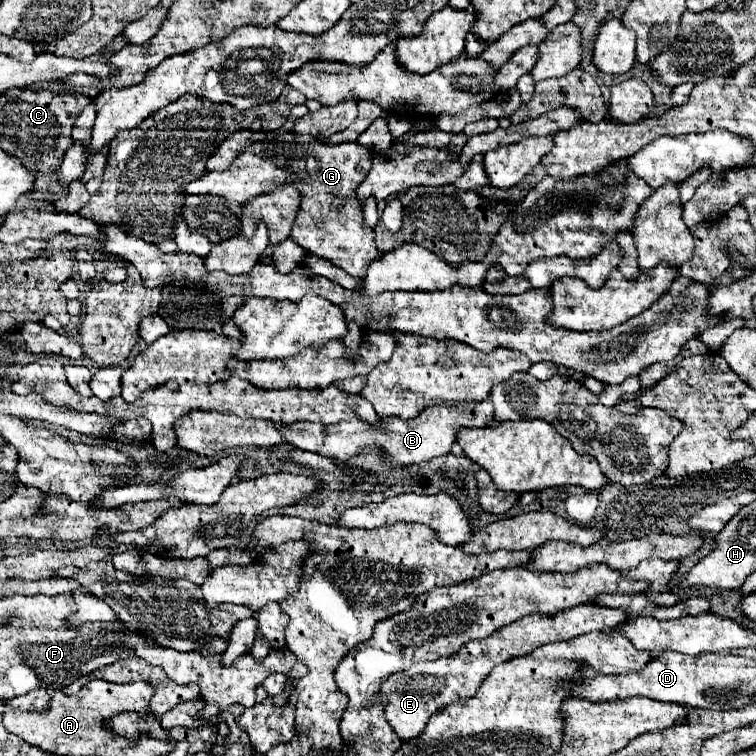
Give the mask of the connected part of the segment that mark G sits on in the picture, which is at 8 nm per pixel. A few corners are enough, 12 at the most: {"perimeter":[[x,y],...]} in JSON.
{"perimeter":[[252,143],[186,193],[246,203],[294,183],[300,245],[364,277],[380,255],[354,193],[372,151]]}

